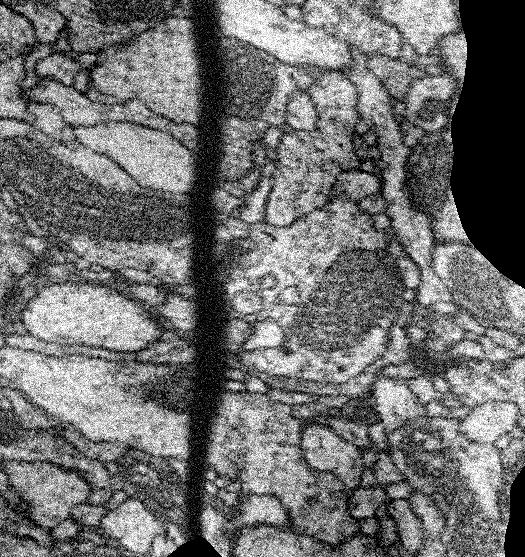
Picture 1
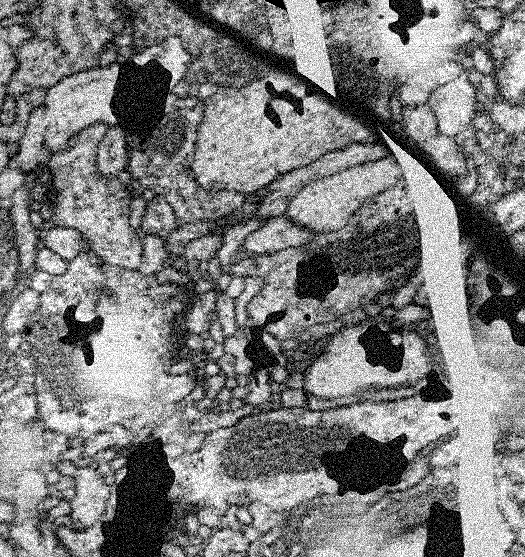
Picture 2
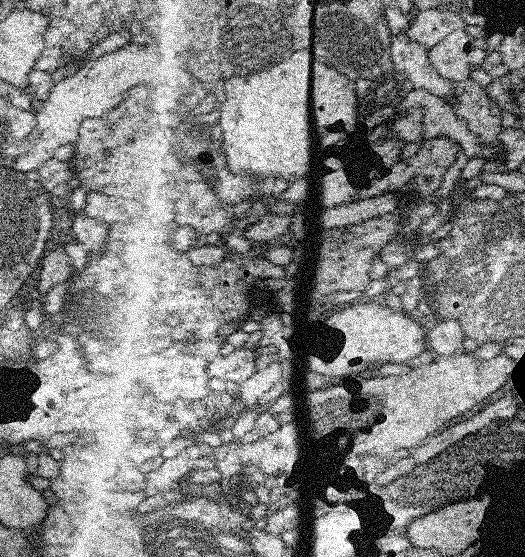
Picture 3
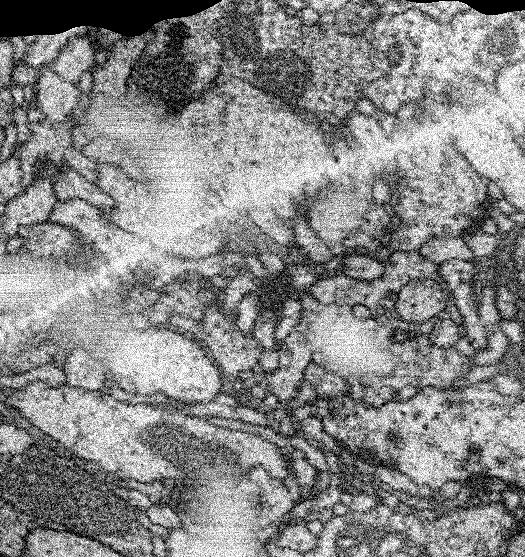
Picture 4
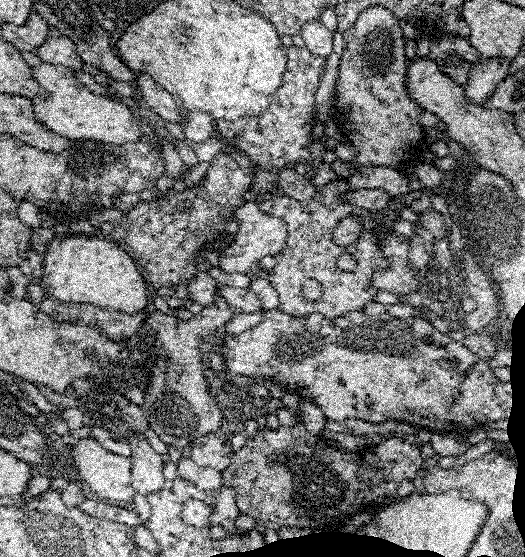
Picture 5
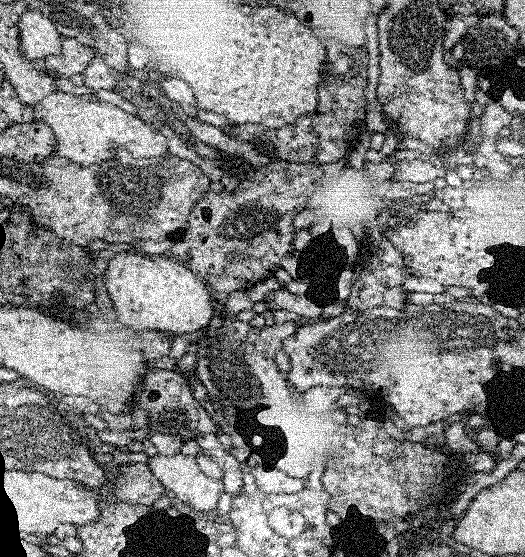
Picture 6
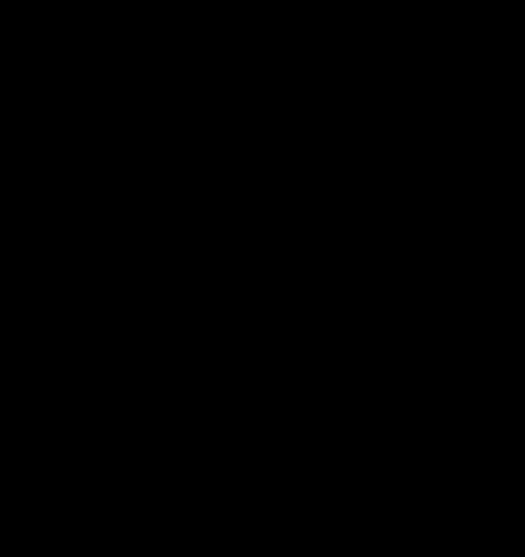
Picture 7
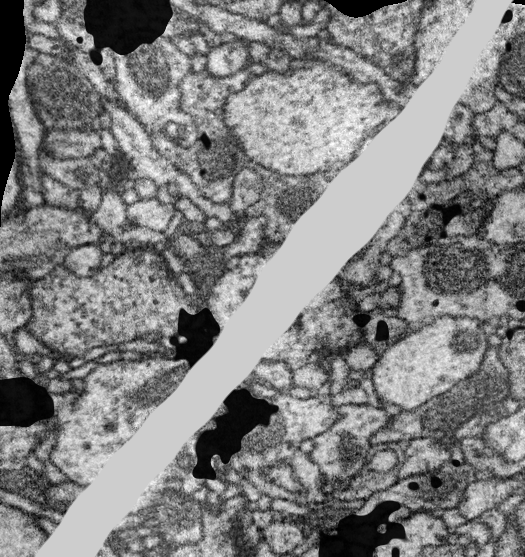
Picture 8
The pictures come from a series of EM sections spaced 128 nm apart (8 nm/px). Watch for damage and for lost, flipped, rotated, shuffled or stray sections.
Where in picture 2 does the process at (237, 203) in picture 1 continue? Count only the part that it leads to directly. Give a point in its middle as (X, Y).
(201, 250)

